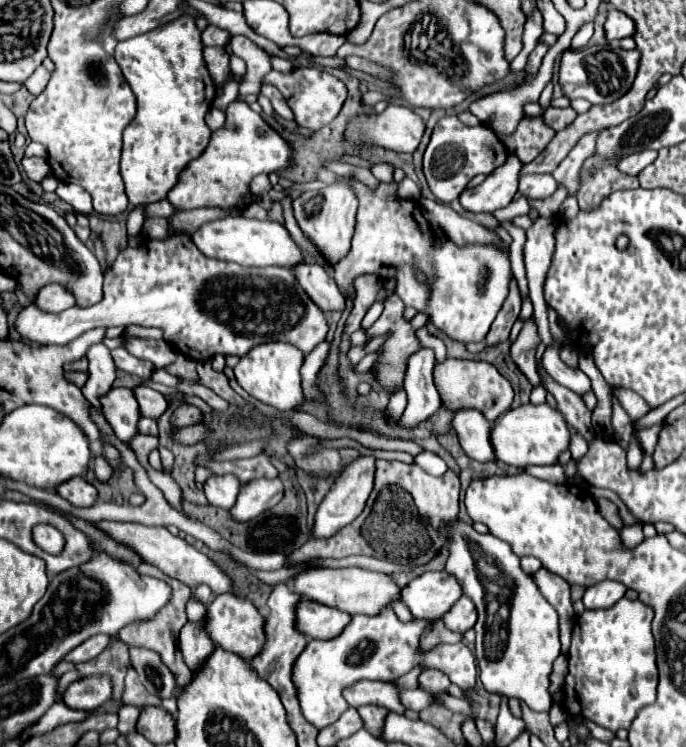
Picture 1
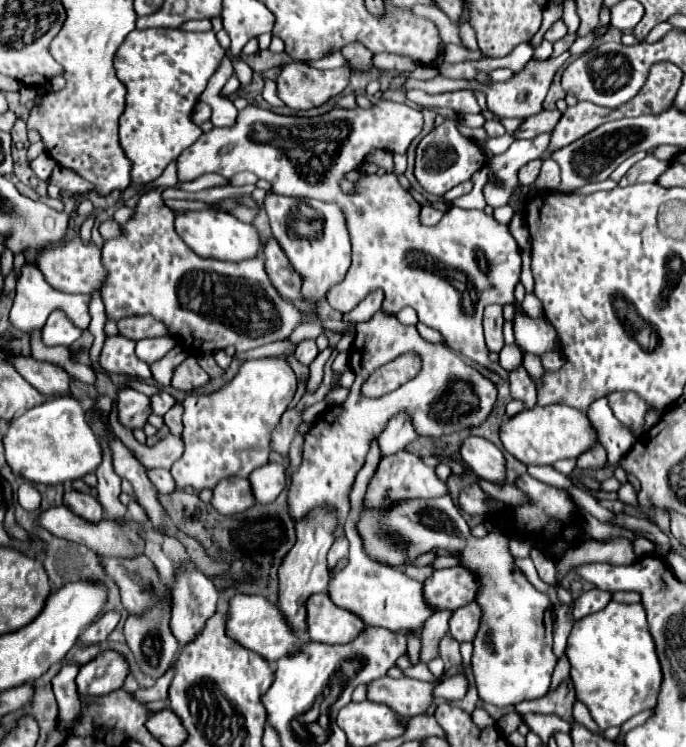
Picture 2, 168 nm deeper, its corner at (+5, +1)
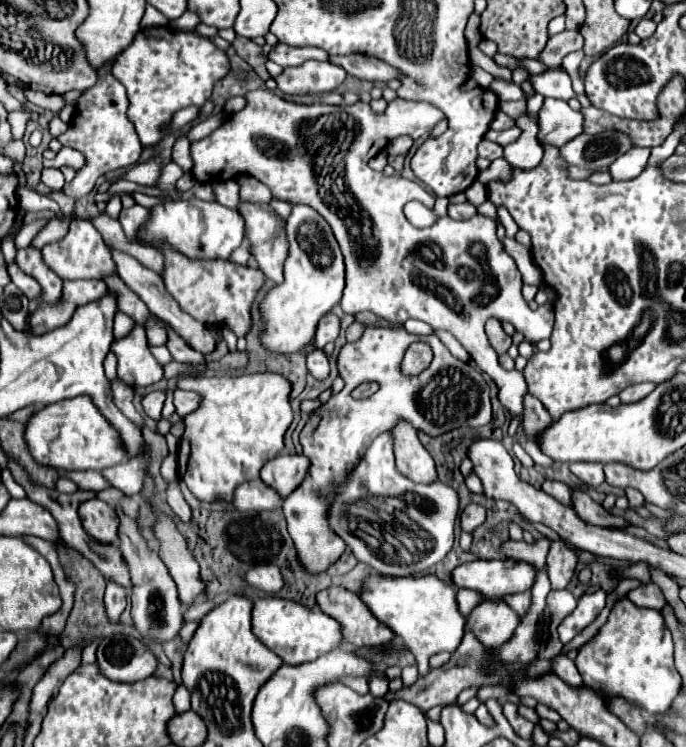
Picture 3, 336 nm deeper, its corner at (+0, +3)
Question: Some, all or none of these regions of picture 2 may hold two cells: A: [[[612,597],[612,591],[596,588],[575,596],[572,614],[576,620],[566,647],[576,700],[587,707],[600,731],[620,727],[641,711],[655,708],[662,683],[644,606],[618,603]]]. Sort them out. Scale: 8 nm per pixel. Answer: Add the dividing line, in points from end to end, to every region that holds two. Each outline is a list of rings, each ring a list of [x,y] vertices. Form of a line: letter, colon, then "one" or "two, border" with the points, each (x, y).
A: two, border (611, 600), (599, 610), (576, 620)

